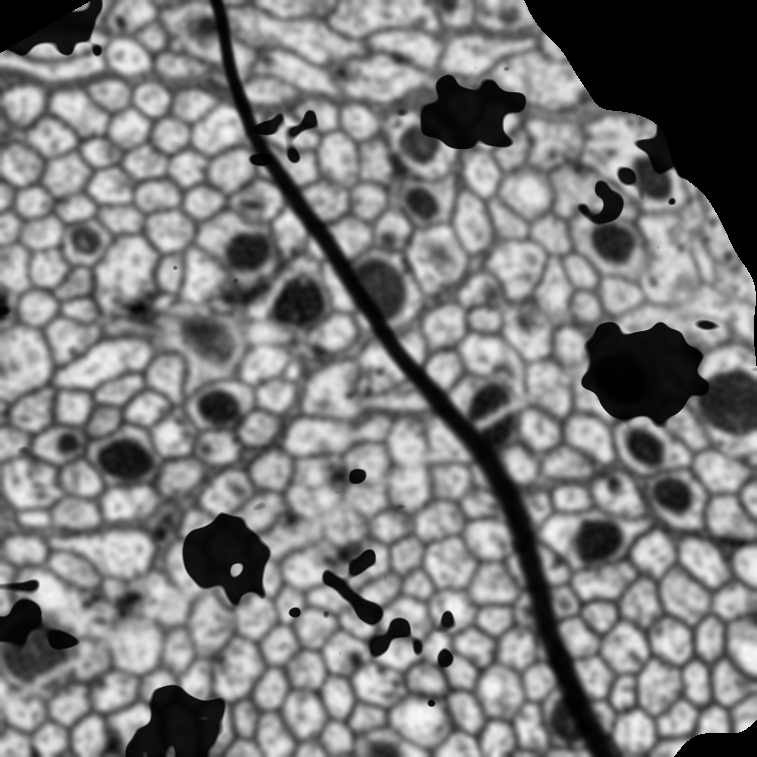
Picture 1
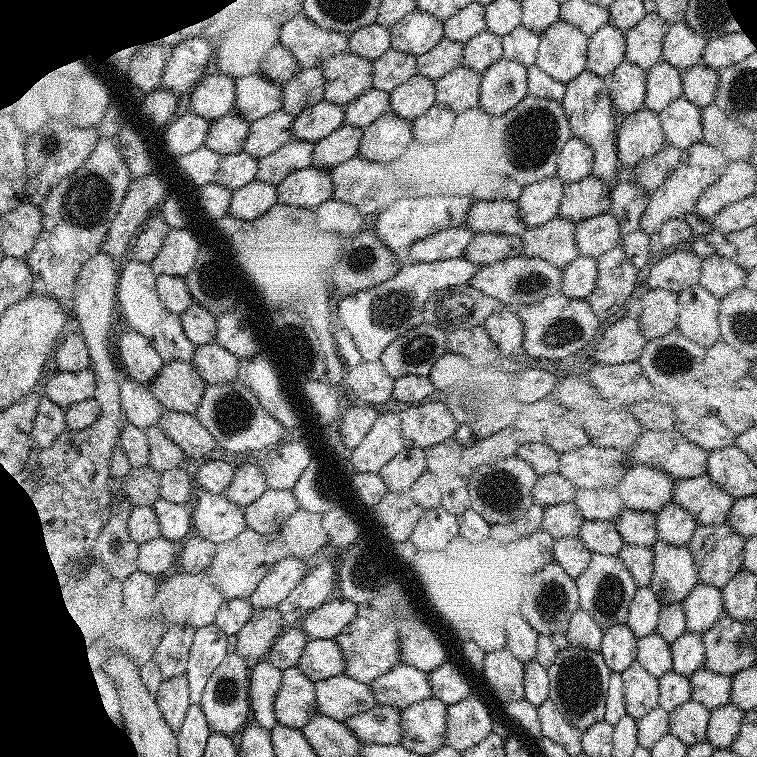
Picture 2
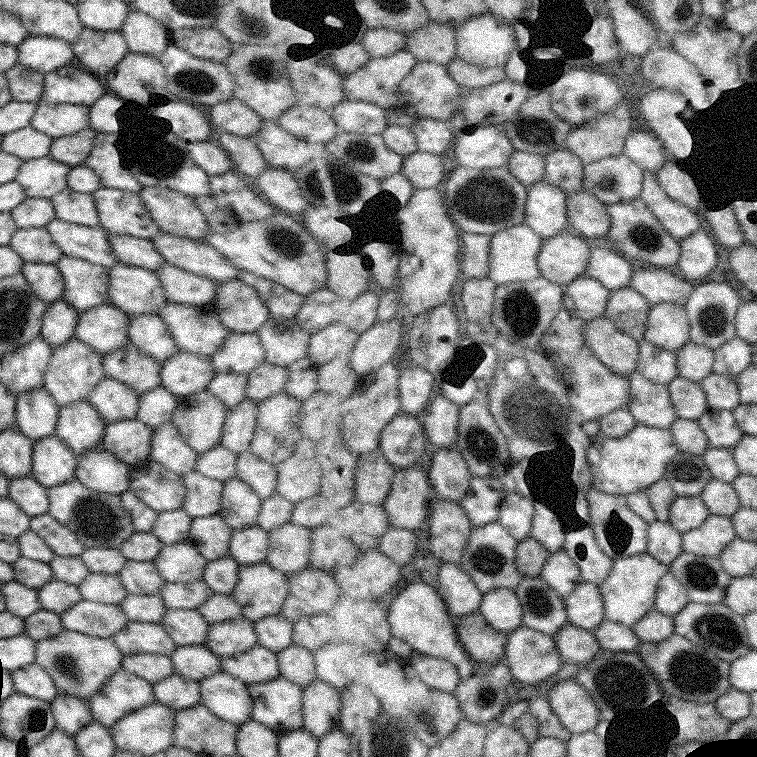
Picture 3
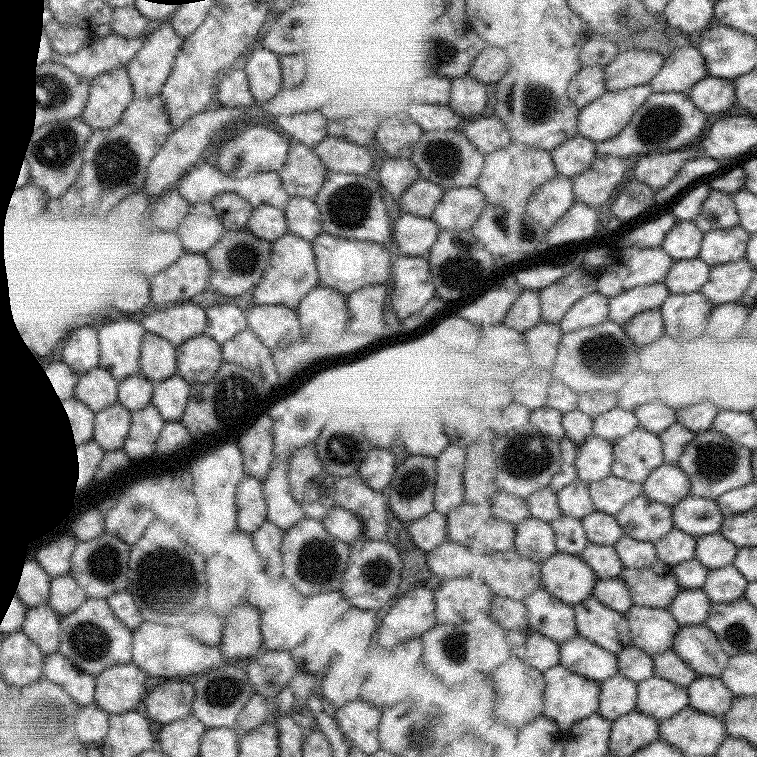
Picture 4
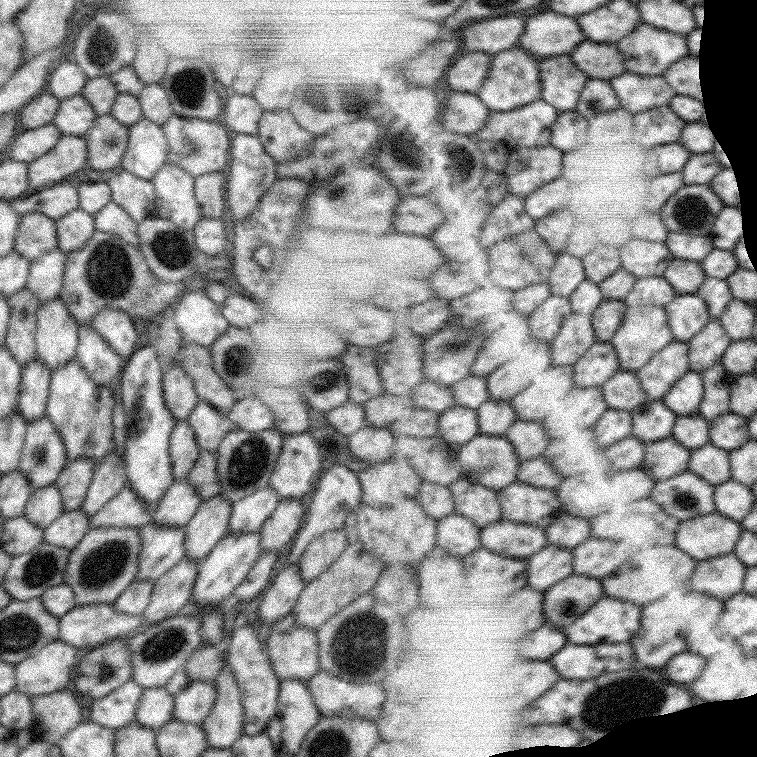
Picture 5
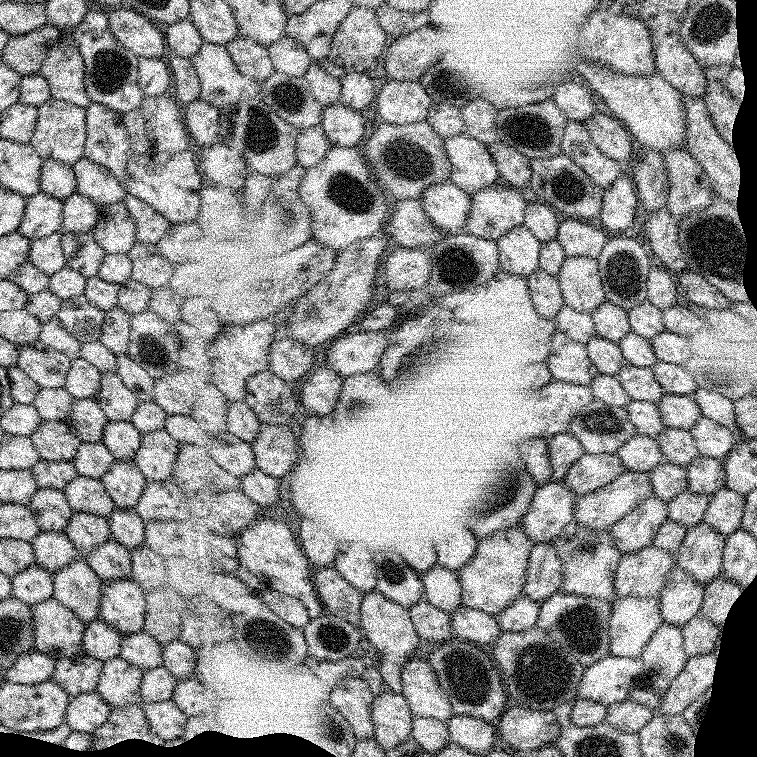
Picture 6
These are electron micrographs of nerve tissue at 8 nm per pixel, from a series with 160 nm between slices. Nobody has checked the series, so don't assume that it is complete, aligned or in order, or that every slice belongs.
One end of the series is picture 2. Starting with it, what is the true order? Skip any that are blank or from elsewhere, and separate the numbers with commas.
2, 4, 5, 1, 3, 6

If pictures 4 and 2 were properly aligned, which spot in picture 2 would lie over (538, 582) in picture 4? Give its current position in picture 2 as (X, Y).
(646, 453)

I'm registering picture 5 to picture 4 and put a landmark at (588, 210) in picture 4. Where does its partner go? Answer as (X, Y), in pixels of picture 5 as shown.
(425, 83)

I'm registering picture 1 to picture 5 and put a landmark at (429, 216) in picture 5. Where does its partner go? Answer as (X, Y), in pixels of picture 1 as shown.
(460, 488)

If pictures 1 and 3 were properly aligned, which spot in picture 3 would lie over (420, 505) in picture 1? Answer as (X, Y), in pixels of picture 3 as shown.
(310, 342)

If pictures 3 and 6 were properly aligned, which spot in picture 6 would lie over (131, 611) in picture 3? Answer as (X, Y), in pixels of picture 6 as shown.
(0, 482)

